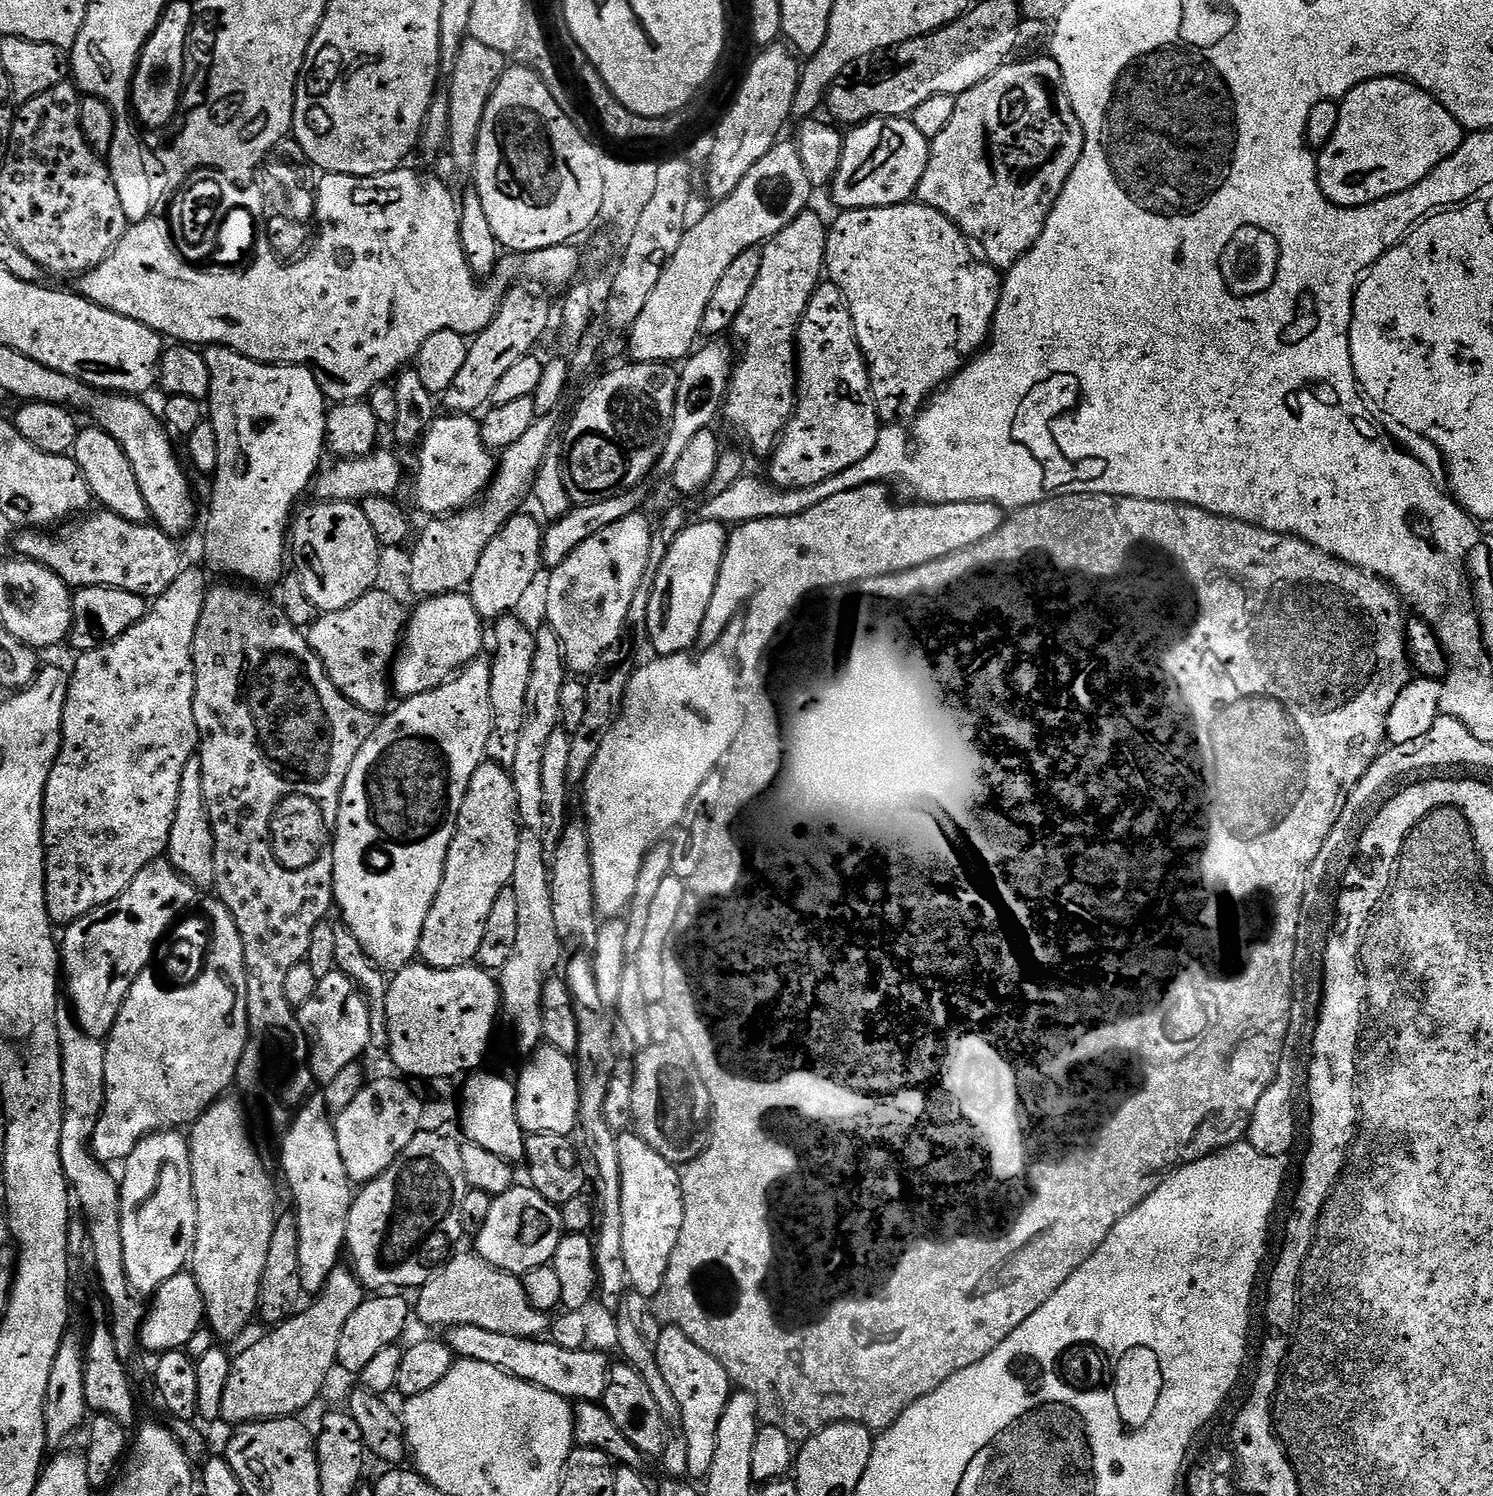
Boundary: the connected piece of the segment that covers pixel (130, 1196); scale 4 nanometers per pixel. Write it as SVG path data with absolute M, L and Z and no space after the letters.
M165 1130L163 1132L154 1132L146 1139L140 1140L138 1146L134 1146L128 1159L123 1161L124 1177L119 1177L120 1186L120 1225L122 1226L122 1250L124 1251L124 1265L126 1266L126 1278L130 1282L133 1293L136 1294L154 1294L168 1281L174 1278L174 1274L185 1271L189 1263L192 1247L196 1245L196 1199L192 1196L192 1150L190 1140L187 1135L179 1136L181 1133L176 1130Z

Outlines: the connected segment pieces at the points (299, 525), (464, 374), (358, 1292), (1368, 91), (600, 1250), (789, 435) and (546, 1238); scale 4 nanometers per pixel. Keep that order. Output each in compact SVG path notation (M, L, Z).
M347 500L335 502L312 502L309 508L301 507L298 515L290 524L290 560L294 563L294 571L300 576L302 586L306 586L306 594L310 602L321 613L342 610L362 594L373 591L377 587L376 575L380 572L380 552L382 545L376 541L370 521L366 519L363 507L359 503Z
M516 286L505 292L500 309L496 311L496 317L490 322L490 326L486 326L486 330L479 332L469 343L462 371L442 393L442 404L444 400L448 407L445 409L449 413L479 413L491 401L494 386L498 386L499 380L506 375L506 370L510 370L510 366L514 366L518 358L529 355L535 349L532 347L543 338L544 331L548 328L548 304L524 288L527 287Z
M337 1266L326 1286L315 1297L316 1304L309 1306L305 1312L297 1311L283 1322L275 1325L261 1340L256 1340L240 1357L232 1360L230 1382L226 1382L226 1394L222 1398L222 1417L232 1426L247 1424L253 1420L274 1420L292 1418L303 1408L308 1408L316 1400L316 1395L324 1388L332 1368L337 1367L338 1338L342 1338L342 1326L346 1326L350 1314L362 1306L366 1298L366 1289L356 1273L348 1266Z
M1395 76L1368 80L1365 84L1354 86L1354 90L1350 90L1339 101L1339 105L1338 127L1334 130L1334 138L1330 138L1330 142L1319 149L1316 161L1322 194L1328 203L1337 204L1339 208L1361 208L1410 190L1426 179L1443 160L1451 158L1466 139L1460 123L1430 93Z
M586 955L584 956L576 956L572 961L568 964L568 969L565 972L562 972L563 979L568 982L568 993L572 996L572 1005L576 1010L576 1026L580 1033L578 1034L578 1050L576 1051L576 1055L574 1057L577 1066L576 1066L576 1077L578 1078L578 1082L580 1083L580 1123L579 1127L584 1128L584 1144L588 1147L588 1152L592 1155L592 1164L596 1167L596 1178L599 1181L598 1184L598 1204L600 1207L599 1211L599 1220L598 1220L598 1232L600 1228L600 1238L599 1236L595 1239L596 1245L596 1275L598 1277L598 1292L602 1297L604 1295L604 1304L608 1308L616 1308L620 1304L620 1299L624 1296L624 1287L627 1289L629 1287L630 1281L628 1279L628 1271L626 1270L626 1262L624 1261L624 1242L622 1240L622 1178L620 1177L620 1163L618 1162L618 1142L616 1141L616 1137L618 1135L614 1130L610 1130L610 1126L608 1125L608 1113L606 1111L608 1107L608 1091L610 1090L610 1086L612 1085L612 1078L614 1073L617 1071L618 1065L616 1065L616 1048L612 1045L612 1024L614 1028L614 1020L610 1017L610 1009L605 1006L602 1002L602 998L598 994L598 982L594 980L594 966L592 965L591 959Z
M831 282L817 284L806 306L800 325L796 327L796 351L798 353L798 399L796 411L784 428L771 453L772 465L768 472L771 483L780 490L818 486L842 470L861 464L874 450L880 437L882 421L876 413L876 400L872 397L872 383L868 377L868 364L856 341L856 331L848 304L840 293L840 287Z
M514 1186L495 1197L490 1206L490 1215L486 1218L486 1226L482 1226L482 1230L474 1236L475 1255L513 1274L523 1274L551 1264L560 1239L566 1235L563 1211L542 1198L542 1194L535 1192L531 1186L523 1187Z

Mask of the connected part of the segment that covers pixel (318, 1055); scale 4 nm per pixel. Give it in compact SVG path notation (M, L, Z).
M337 970L316 981L314 998L298 1009L298 1024L304 1028L303 1039L309 1045L316 1044L312 1052L312 1072L320 1086L326 1086L346 1066L357 1063L373 1037L370 1026L368 1002L363 992L353 984L352 979Z

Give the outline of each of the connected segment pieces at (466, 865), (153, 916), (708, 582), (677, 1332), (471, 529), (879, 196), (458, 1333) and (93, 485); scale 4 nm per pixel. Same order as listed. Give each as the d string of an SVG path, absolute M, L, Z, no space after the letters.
M499 762L480 764L478 770L474 770L474 778L470 778L470 786L458 814L456 833L446 854L442 886L438 886L434 906L430 906L430 914L426 914L426 926L422 926L418 956L429 968L463 968L476 960L478 946L482 946L482 934L486 934L486 918L490 918L490 910L498 894L511 885L514 858L518 858L521 827L511 771Z
M161 858L146 866L118 898L98 906L63 929L64 940L62 936L58 944L62 980L68 983L68 992L72 995L70 1007L76 1024L90 1038L103 1041L112 1032L124 1000L130 994L130 986L149 967L156 943L167 934L176 915L195 902L196 895L196 885L184 879L167 859Z
M697 519L695 522L689 523L687 528L684 528L676 536L676 541L670 546L670 554L666 554L666 562L662 562L662 566L654 573L654 580L651 583L652 593L650 594L650 618L648 619L648 639L647 643L652 644L652 648L656 651L657 657L663 658L665 656L679 656L689 651L688 647L691 644L695 645L700 639L700 627L702 626L702 618L706 618L706 606L710 606L710 598L714 598L714 586L718 586L718 574L722 570L722 558L724 551L728 545L729 529L721 524L718 520L701 520Z
M667 1326L660 1337L654 1340L654 1351L658 1370L670 1385L670 1394L678 1398L682 1406L682 1422L688 1443L688 1476L706 1478L714 1466L714 1450L718 1450L718 1422L722 1422L722 1410L726 1410L728 1397L734 1385L728 1379L728 1371L688 1335L675 1326Z
M553 414L537 418L523 439L523 446L503 449L501 456L504 457L499 457L492 483L479 502L427 521L429 524L421 530L420 537L412 548L412 561L408 564L408 584L416 598L464 592L471 585L474 570L478 570L478 562L482 562L482 554L486 554L486 546L490 546L506 521L523 509L520 507L523 506L524 499L527 501L531 497L534 478L542 466L545 449L552 438L548 436L555 434L556 427L557 432L561 427L558 417L559 415Z
M882 116L855 125L845 135L842 162L838 166L838 174L830 185L832 200L837 204L837 209L889 208L911 201L916 196L916 187L920 185L920 179L926 170L929 147L930 141L922 134L918 134L918 130L908 118Z
M482 1326L447 1329L446 1342L457 1357L486 1362L486 1366L494 1366L528 1384L550 1390L569 1402L603 1401L610 1383L610 1360L600 1352L588 1352L587 1347L562 1350L562 1346L544 1338L494 1334L494 1330L482 1330Z
M81 427L77 431L71 455L82 470L95 503L130 522L145 523L149 519L146 498L142 498L142 490L138 490L138 478L134 478L134 470L130 470L130 458L126 458L122 446L118 446L118 442L114 442L103 428L91 427Z

